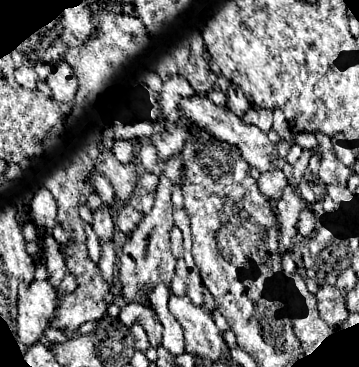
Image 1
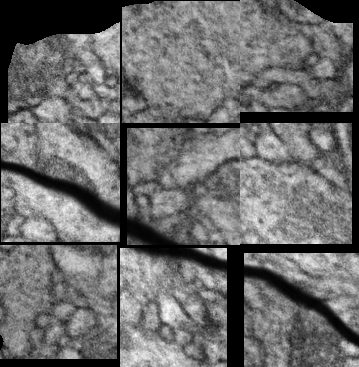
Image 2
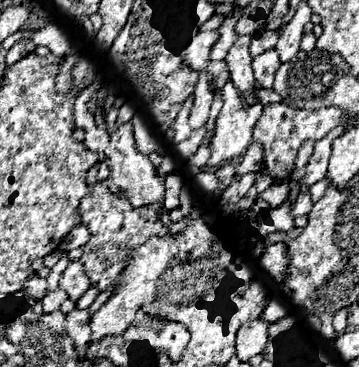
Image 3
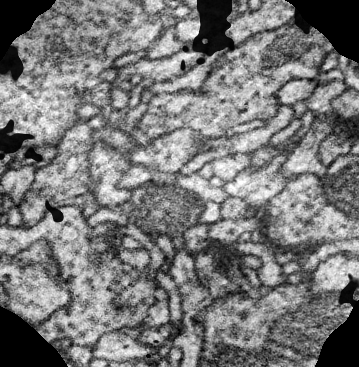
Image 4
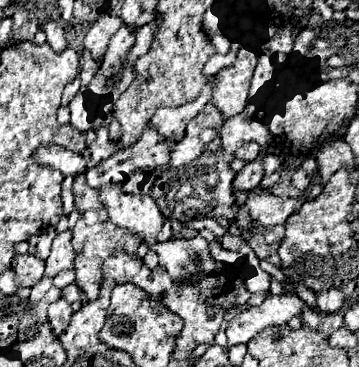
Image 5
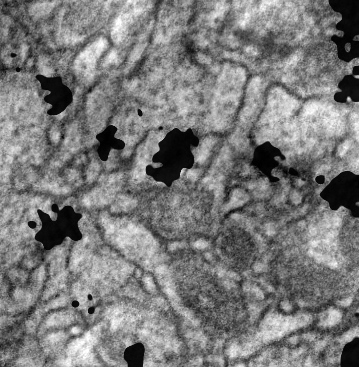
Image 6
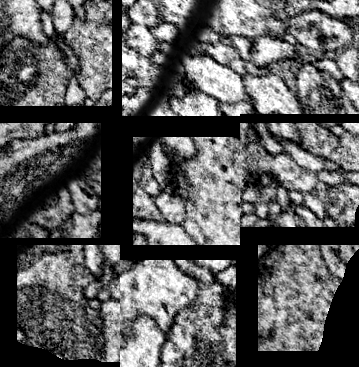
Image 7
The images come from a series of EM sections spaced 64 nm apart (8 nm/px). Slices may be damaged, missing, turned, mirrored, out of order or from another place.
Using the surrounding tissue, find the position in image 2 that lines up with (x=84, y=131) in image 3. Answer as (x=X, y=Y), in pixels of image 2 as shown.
(x=234, y=106)

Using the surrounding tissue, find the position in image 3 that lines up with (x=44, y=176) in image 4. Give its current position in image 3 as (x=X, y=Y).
(x=93, y=250)

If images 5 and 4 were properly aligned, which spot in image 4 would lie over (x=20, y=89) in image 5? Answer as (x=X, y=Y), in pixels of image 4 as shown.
(x=94, y=21)

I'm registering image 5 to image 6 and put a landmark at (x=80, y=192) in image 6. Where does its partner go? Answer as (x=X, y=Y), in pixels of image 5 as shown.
(x=86, y=168)

